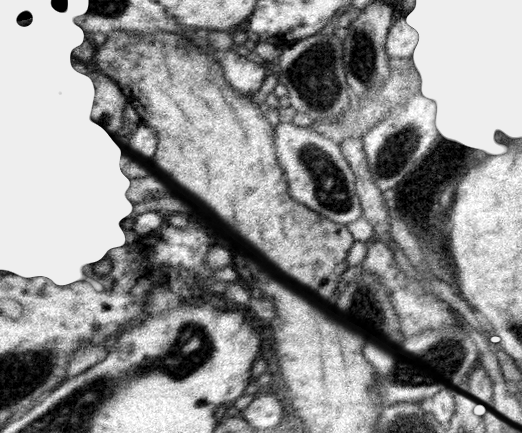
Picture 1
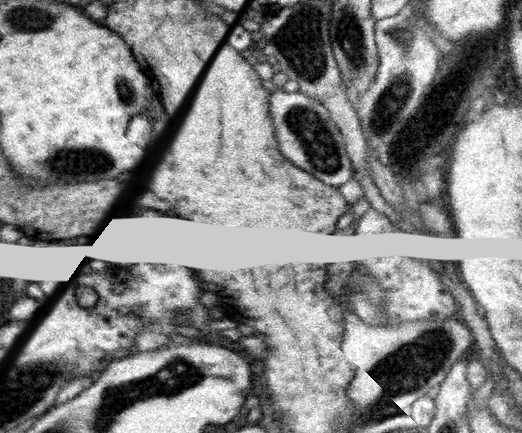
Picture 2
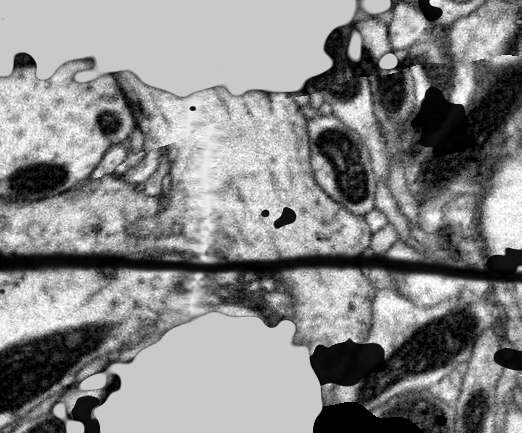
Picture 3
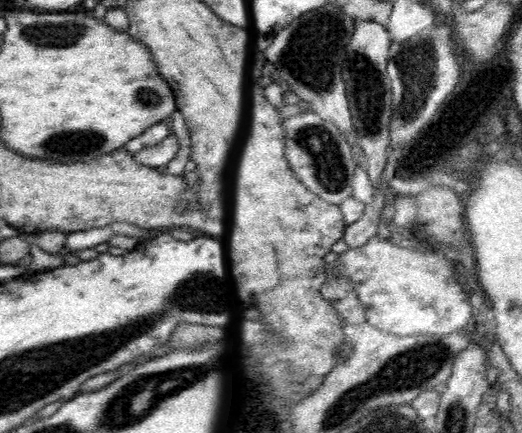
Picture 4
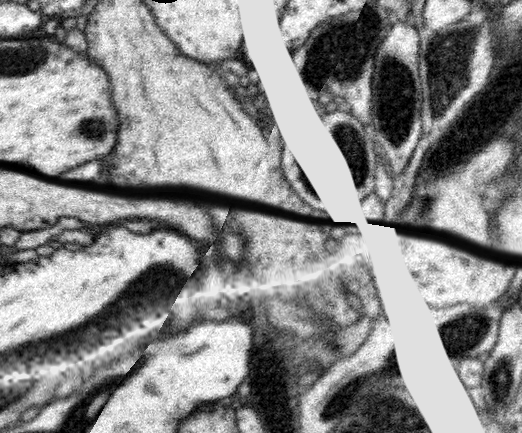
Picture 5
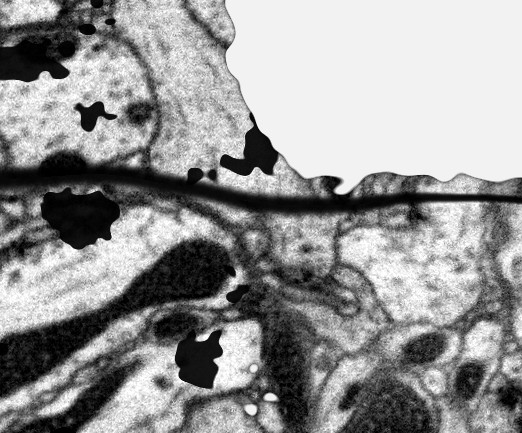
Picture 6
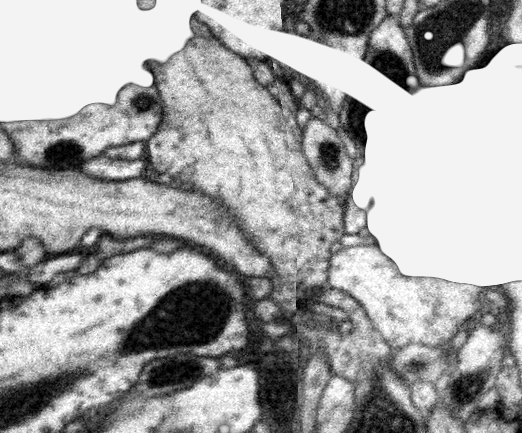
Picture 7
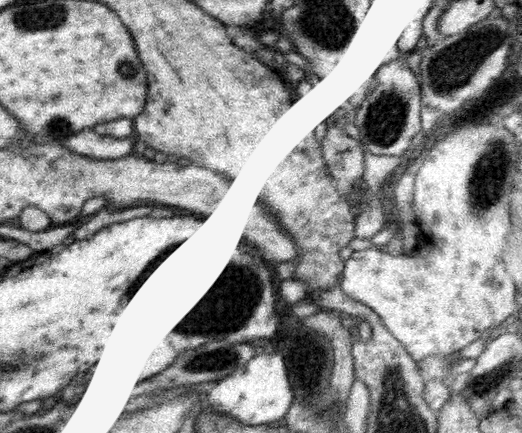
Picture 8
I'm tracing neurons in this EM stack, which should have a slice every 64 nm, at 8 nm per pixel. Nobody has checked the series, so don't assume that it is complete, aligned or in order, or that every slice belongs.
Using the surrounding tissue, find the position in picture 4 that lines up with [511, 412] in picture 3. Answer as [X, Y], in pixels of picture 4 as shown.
[491, 432]

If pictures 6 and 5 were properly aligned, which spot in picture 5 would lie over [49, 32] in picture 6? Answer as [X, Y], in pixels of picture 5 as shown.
[25, 44]

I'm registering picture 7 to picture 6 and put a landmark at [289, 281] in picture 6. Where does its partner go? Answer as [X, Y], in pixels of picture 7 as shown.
[282, 330]

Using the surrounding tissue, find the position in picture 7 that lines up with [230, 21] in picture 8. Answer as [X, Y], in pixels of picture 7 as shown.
[251, 58]

